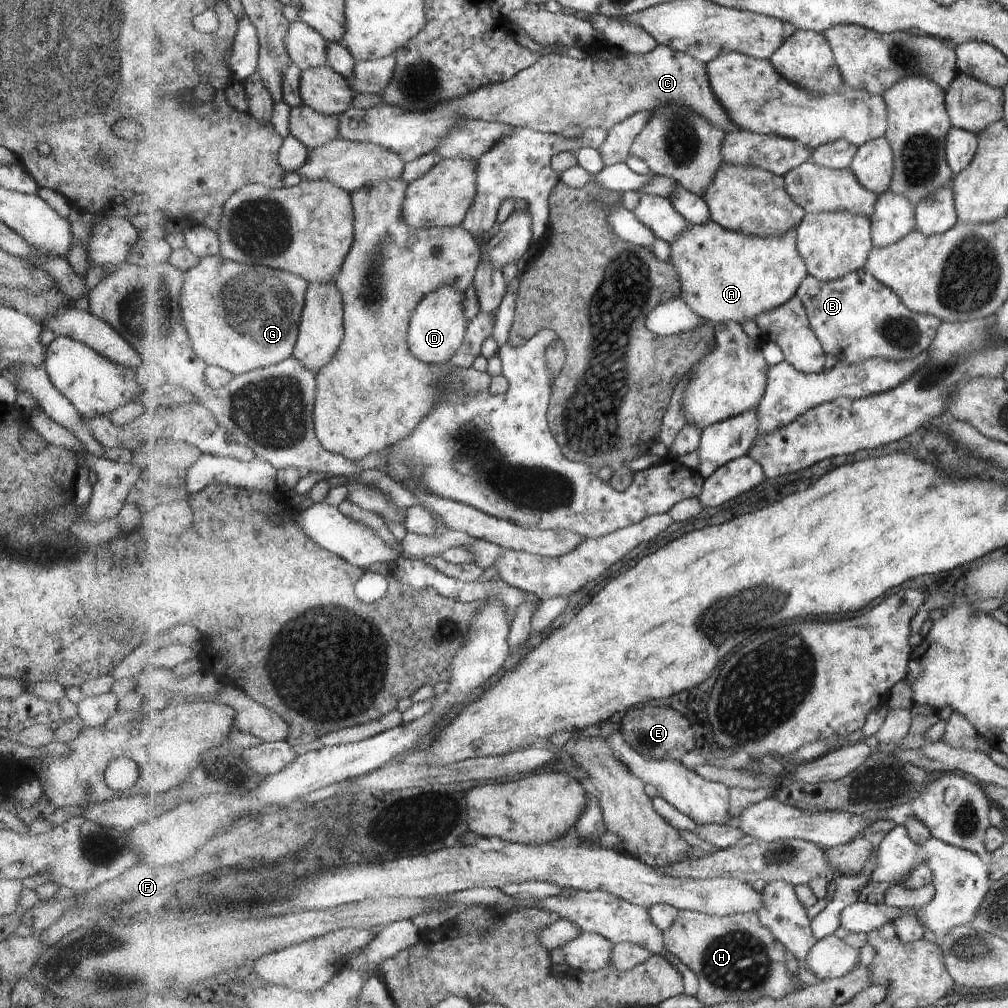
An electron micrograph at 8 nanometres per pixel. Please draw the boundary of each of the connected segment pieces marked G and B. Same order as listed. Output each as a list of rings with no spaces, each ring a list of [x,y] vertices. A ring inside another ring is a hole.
[[[221,255],[205,256],[199,265],[185,272],[181,290],[181,310],[189,336],[197,352],[209,366],[229,370],[234,376],[277,365],[293,357],[304,315],[310,284],[285,270],[261,265],[239,264]]]
[[[862,269],[833,282],[821,282],[808,275],[801,284],[797,295],[801,298],[809,316],[811,328],[827,355],[835,356],[845,364],[861,364],[865,360],[883,358],[891,362],[907,362],[929,351],[937,336],[937,326],[941,320],[931,314],[921,314],[909,310],[901,298],[887,285],[877,280],[869,270]]]

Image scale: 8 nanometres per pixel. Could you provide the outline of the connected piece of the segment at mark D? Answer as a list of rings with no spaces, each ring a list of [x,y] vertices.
[[[441,286],[417,306],[413,313],[411,322],[409,322],[409,331],[407,334],[407,344],[413,356],[425,364],[445,364],[450,363],[453,356],[457,355],[457,350],[461,348],[465,334],[468,332],[467,316],[463,308],[463,300],[466,294],[461,292],[455,286]]]

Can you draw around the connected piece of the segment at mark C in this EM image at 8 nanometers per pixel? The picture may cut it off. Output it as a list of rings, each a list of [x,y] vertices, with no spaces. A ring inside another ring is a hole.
[[[660,45],[647,55],[624,52],[621,58],[613,60],[603,56],[594,60],[591,53],[584,60],[577,60],[552,52],[508,82],[485,87],[429,110],[403,110],[385,103],[370,110],[352,107],[338,117],[339,139],[379,144],[397,152],[408,163],[437,151],[439,144],[465,118],[528,127],[543,133],[559,133],[571,126],[610,131],[633,114],[653,112],[665,104],[681,104],[728,133],[740,128],[713,94],[708,64]]]

